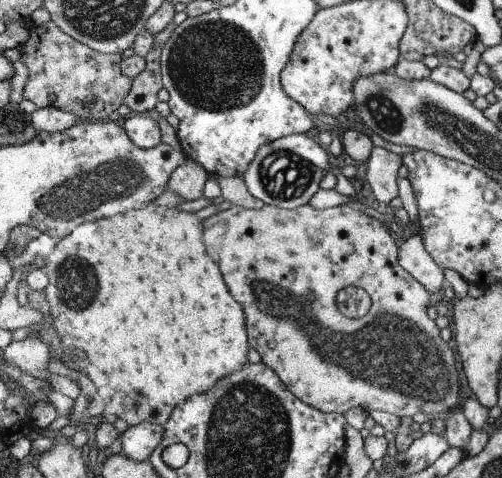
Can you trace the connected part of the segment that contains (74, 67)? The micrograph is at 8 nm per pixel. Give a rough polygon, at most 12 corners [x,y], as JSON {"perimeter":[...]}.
{"perimeter":[[52,20],[18,48],[22,99],[89,121],[122,105],[131,78]]}

